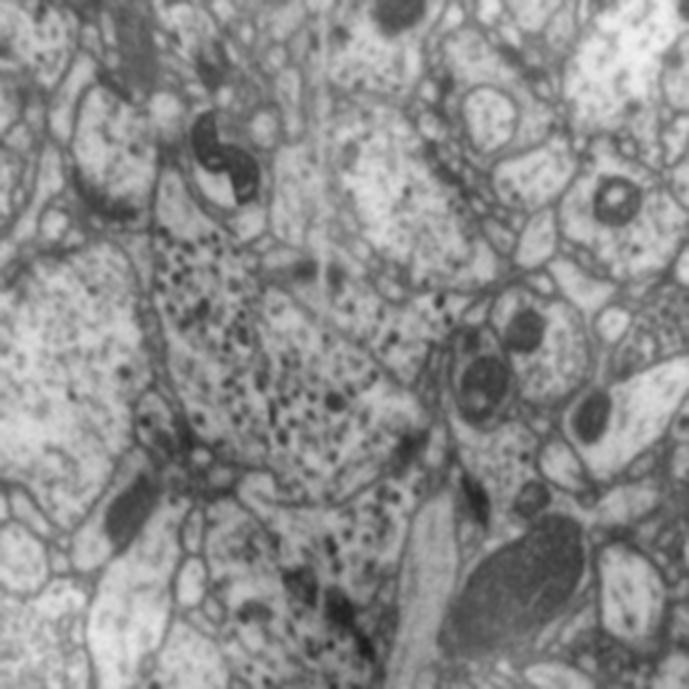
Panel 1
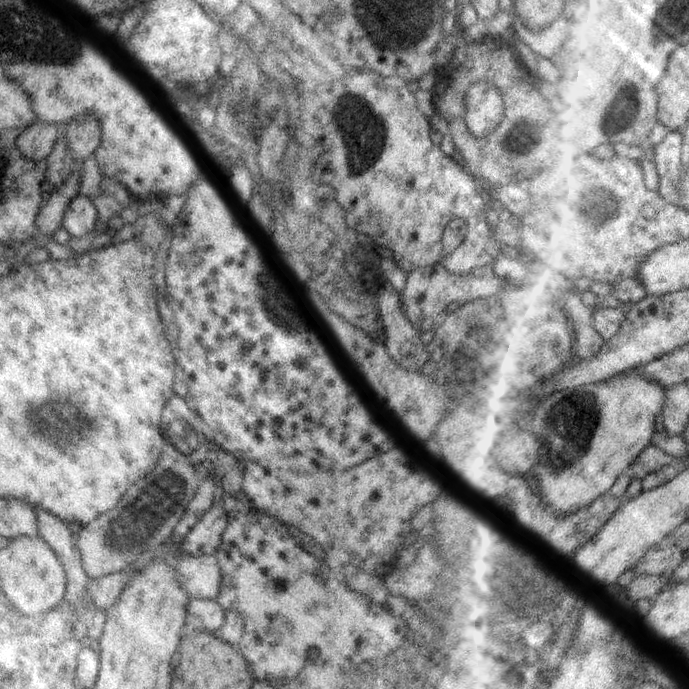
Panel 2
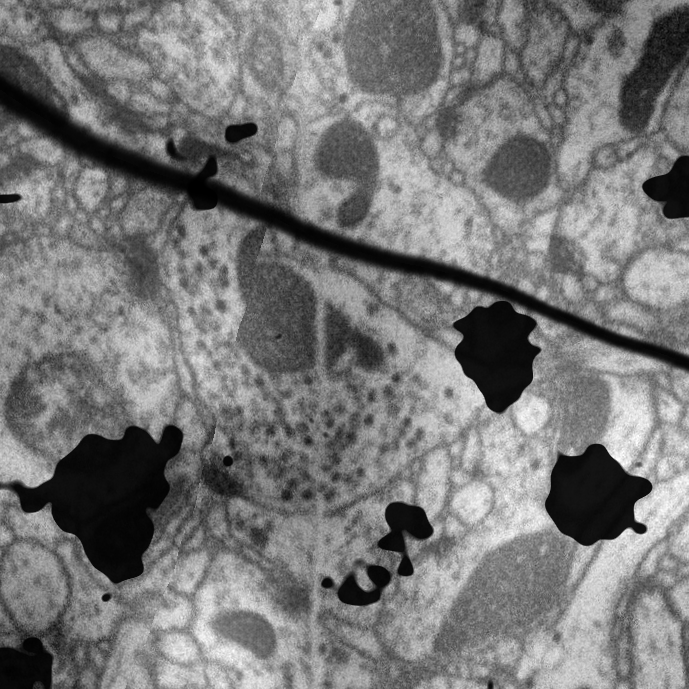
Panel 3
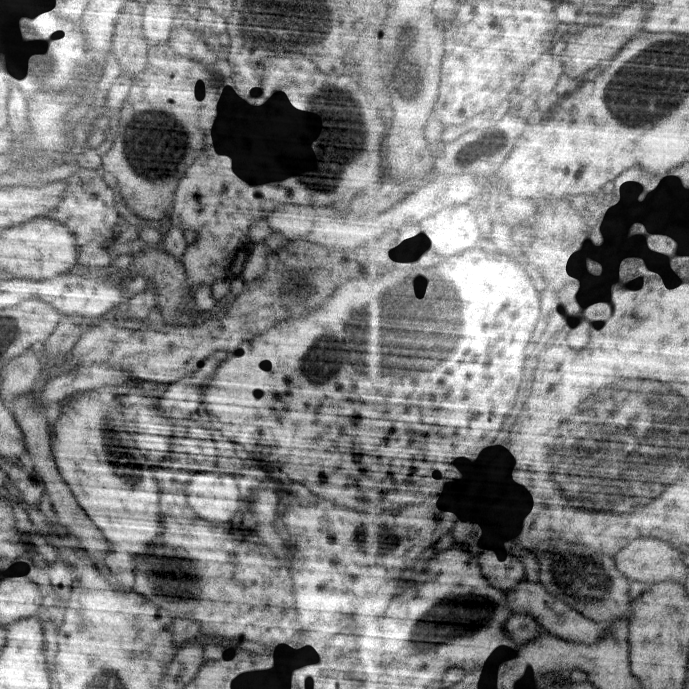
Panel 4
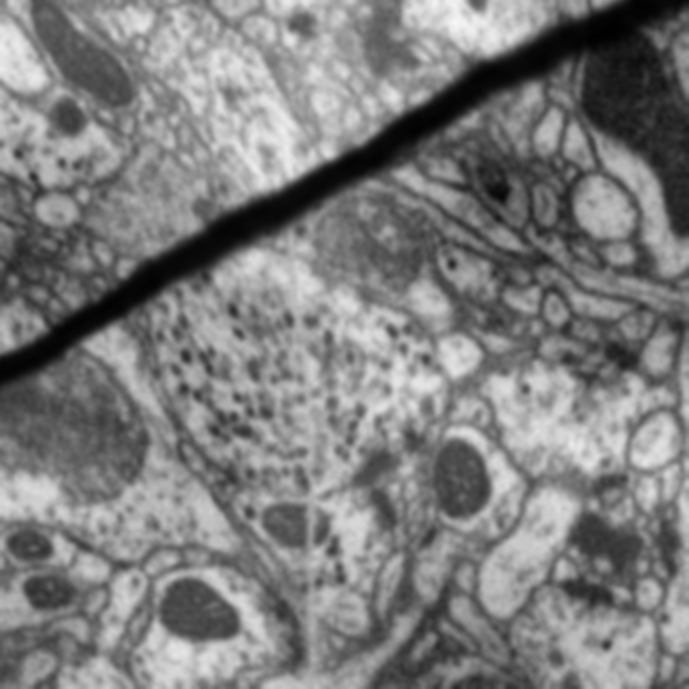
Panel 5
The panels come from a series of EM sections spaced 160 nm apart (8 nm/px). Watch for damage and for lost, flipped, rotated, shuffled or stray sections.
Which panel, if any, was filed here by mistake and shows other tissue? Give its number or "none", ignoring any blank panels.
none

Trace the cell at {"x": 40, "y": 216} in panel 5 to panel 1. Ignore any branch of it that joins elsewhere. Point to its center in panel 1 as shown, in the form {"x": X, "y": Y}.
{"x": 83, "y": 72}

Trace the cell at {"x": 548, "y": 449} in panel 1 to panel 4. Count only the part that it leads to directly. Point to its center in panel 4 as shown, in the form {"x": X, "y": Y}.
{"x": 181, "y": 400}

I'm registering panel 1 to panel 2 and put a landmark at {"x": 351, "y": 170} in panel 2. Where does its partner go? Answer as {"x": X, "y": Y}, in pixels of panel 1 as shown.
{"x": 367, "y": 185}

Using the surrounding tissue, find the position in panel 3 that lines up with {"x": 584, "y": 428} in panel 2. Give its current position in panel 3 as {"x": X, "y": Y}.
{"x": 600, "y": 406}

